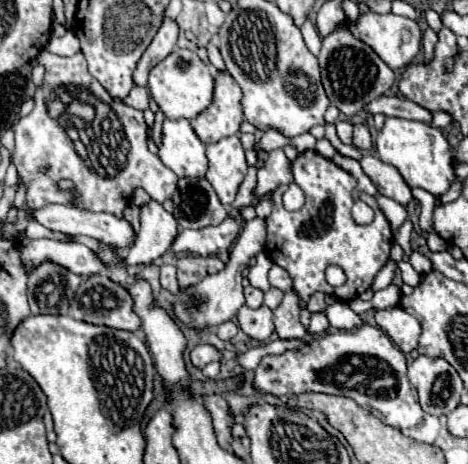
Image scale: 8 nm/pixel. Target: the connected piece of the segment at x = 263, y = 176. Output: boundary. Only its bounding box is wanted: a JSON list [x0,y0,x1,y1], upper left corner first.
[253,150,291,206]

